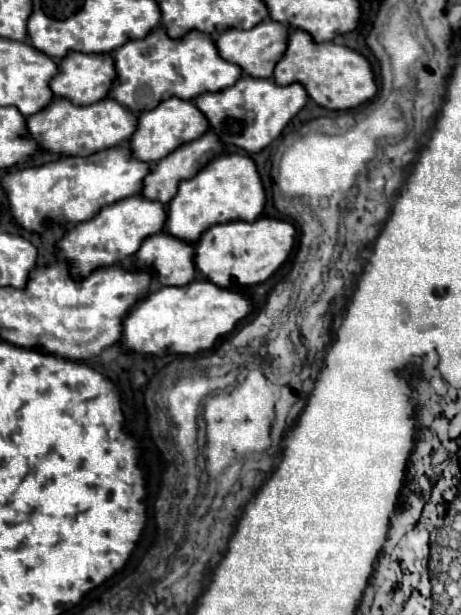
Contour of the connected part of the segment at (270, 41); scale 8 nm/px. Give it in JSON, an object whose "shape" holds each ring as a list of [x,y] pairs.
{"shape":[[[266,19],[266,21],[258,23],[254,29],[248,29],[248,31],[230,29],[230,31],[220,33],[220,37],[216,39],[216,49],[218,49],[222,59],[238,65],[246,75],[258,77],[258,79],[270,79],[276,61],[286,51],[288,33],[290,33],[290,29],[286,25],[278,25],[276,21]]]}

